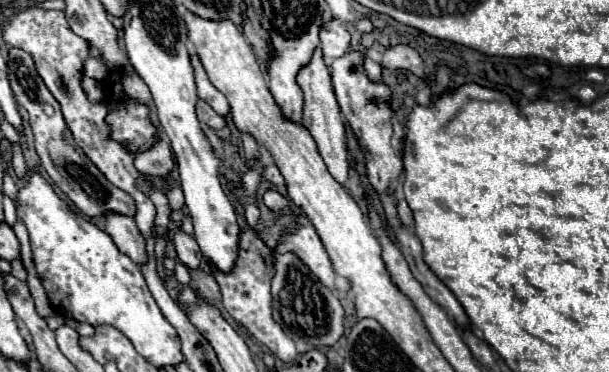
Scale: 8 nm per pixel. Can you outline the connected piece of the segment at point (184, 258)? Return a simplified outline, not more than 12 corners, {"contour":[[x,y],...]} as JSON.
{"contour":[[181,228],[173,236],[179,260],[189,268],[203,262],[197,240]]}

